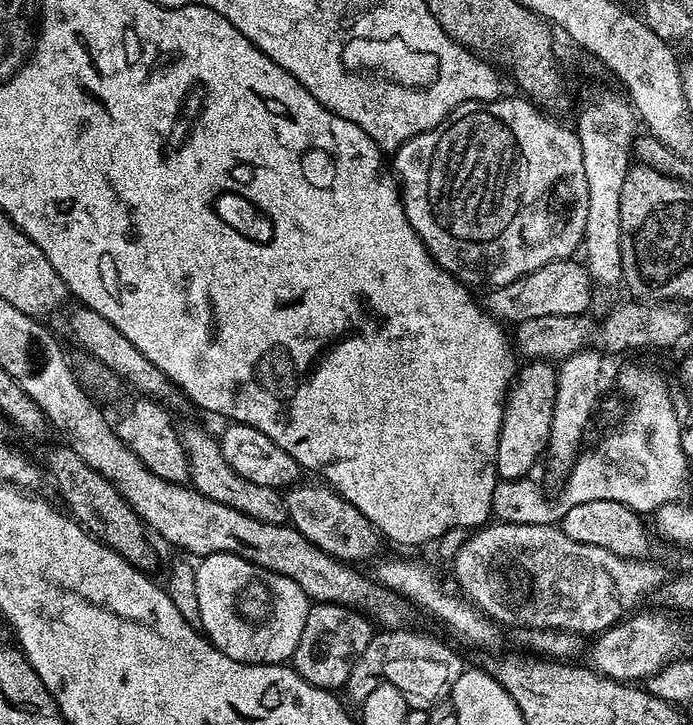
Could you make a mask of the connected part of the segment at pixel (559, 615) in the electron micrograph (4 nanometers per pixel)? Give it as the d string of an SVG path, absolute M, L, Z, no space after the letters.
M499 522L489 523L467 537L463 546L458 550L455 560L451 561L450 568L456 571L456 580L460 583L459 591L471 603L475 604L481 612L490 620L495 620L502 626L512 624L513 629L517 628L561 628L581 634L599 634L607 628L613 628L619 624L633 610L639 609L644 599L651 597L656 589L666 583L666 575L660 568L652 565L651 559L646 560L621 560L618 554L610 554L610 550L602 550L602 546L586 546L582 542L574 542L574 538L566 538L566 534L555 524L502 524Z

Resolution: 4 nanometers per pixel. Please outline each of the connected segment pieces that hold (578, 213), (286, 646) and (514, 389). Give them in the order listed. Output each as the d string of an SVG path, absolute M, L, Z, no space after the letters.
M527 99L507 100L471 100L459 104L453 112L446 117L438 128L431 128L429 132L418 134L410 138L394 153L396 168L394 175L400 186L400 195L404 202L404 213L410 226L418 234L418 238L426 246L429 254L436 259L436 265L446 270L465 286L472 284L485 284L485 289L501 288L518 278L528 276L534 270L546 266L555 260L566 260L577 255L578 249L584 242L586 230L586 214L590 194L587 190L585 167L582 160L582 146L579 144L577 133L571 127L563 128L552 120L543 116L541 109Z
M232 552L203 557L195 565L199 613L203 635L222 654L247 664L282 664L291 661L294 650L306 630L310 601L308 595L290 578L269 568L260 568Z
M548 362L524 365L519 369L504 405L496 455L496 474L500 480L523 480L539 460L541 463L550 438L550 424L554 422L557 369Z

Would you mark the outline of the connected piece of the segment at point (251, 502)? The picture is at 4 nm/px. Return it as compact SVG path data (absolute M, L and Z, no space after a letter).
M188 428L180 432L180 441L184 453L188 455L188 475L191 487L214 502L222 502L250 518L265 520L267 524L283 524L288 520L288 505L285 497L270 486L258 486L258 482L250 482L242 478L226 462L220 453L220 441L215 435L211 436L204 428Z

